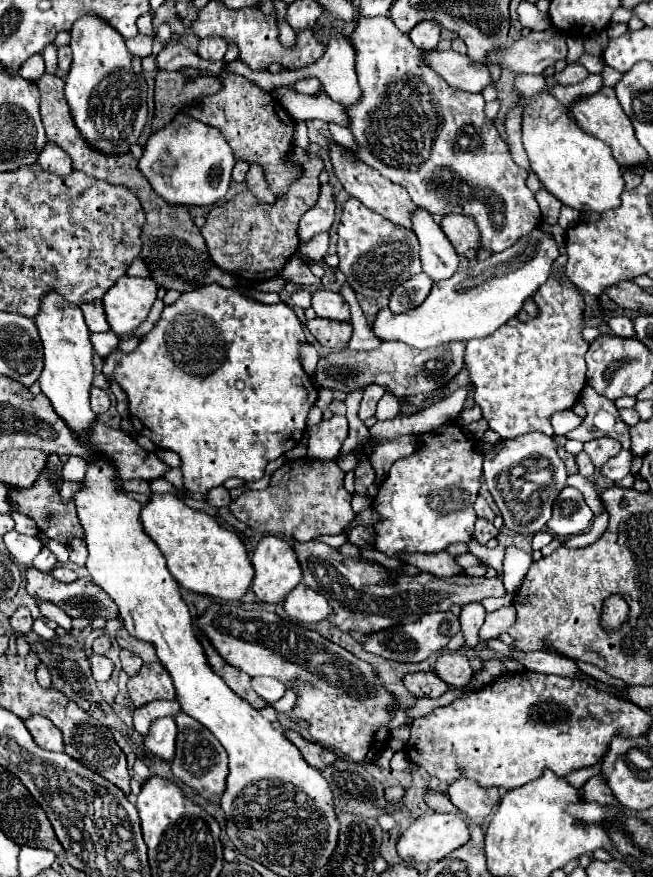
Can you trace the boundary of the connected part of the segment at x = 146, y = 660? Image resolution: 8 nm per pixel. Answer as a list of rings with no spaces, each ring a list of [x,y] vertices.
[[[125,628],[119,630],[117,642],[121,648],[135,652],[143,660],[143,668],[127,682],[129,698],[133,700],[133,704],[139,708],[153,700],[175,700],[173,680],[165,666],[159,662],[153,644],[129,636]]]

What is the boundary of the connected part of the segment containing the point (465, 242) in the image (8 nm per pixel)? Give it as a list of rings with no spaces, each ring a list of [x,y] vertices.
[[[443,216],[441,228],[459,256],[463,256],[467,250],[477,250],[481,246],[481,232],[475,220],[469,216]]]

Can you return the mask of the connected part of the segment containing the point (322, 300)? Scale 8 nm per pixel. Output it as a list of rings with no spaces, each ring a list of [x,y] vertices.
[[[319,288],[319,290],[313,292],[311,306],[313,306],[313,310],[317,312],[319,318],[329,318],[329,320],[339,320],[339,322],[351,320],[349,304],[343,300],[343,296],[339,292]]]

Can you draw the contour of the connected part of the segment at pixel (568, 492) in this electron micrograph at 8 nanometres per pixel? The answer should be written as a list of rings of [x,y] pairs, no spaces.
[[[565,486],[553,502],[553,516],[547,528],[559,536],[573,536],[587,530],[593,518],[591,508],[585,504],[583,494],[571,486]]]

